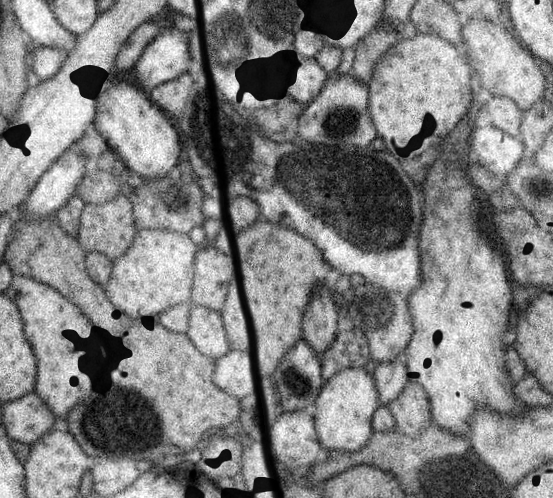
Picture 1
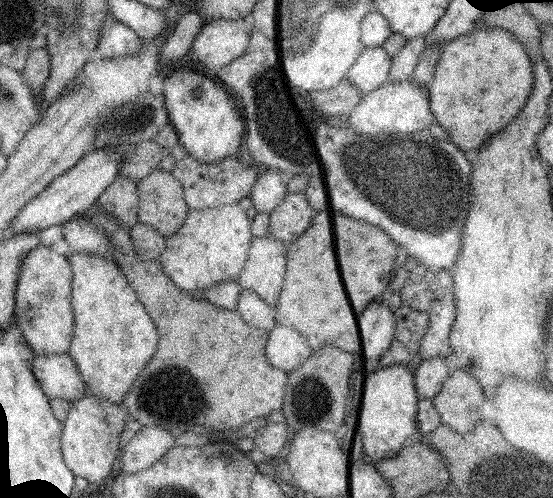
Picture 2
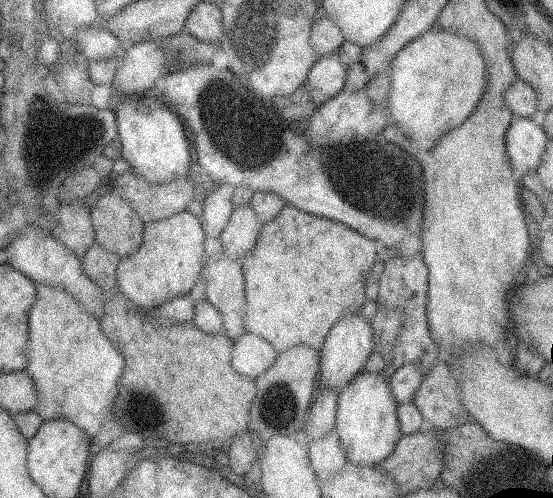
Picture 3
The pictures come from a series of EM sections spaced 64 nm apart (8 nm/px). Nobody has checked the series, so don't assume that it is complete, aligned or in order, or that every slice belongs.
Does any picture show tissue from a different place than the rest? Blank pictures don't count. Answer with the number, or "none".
none

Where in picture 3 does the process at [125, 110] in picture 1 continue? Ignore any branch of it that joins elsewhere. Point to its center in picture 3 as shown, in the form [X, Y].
[152, 141]

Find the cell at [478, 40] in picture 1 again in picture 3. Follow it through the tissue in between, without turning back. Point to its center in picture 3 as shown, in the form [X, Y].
[535, 62]

